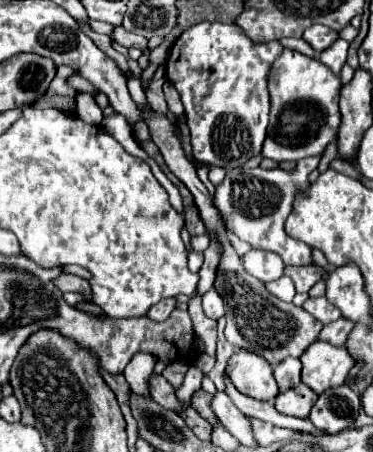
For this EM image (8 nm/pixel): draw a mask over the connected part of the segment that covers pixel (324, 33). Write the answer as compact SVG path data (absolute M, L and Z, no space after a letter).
M311 25L309 29L305 29L303 33L303 39L315 49L315 51L323 51L327 47L331 47L335 41L337 41L337 33L331 31L329 27L325 25Z

